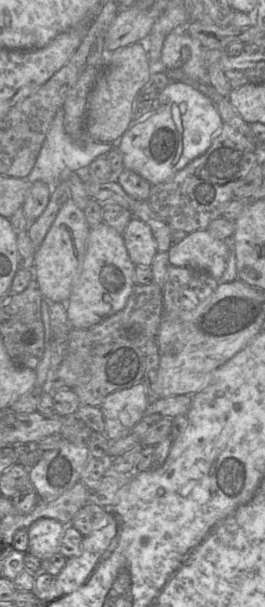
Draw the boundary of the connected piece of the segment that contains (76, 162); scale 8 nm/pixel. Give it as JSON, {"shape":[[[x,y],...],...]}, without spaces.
{"shape":[[[59,109],[49,127],[45,141],[38,154],[36,163],[27,177],[31,184],[42,181],[48,184],[52,190],[71,173],[76,170],[88,167],[98,157],[105,157],[113,144],[95,142],[92,140],[86,143],[77,143],[71,139],[64,129],[64,110]]]}

